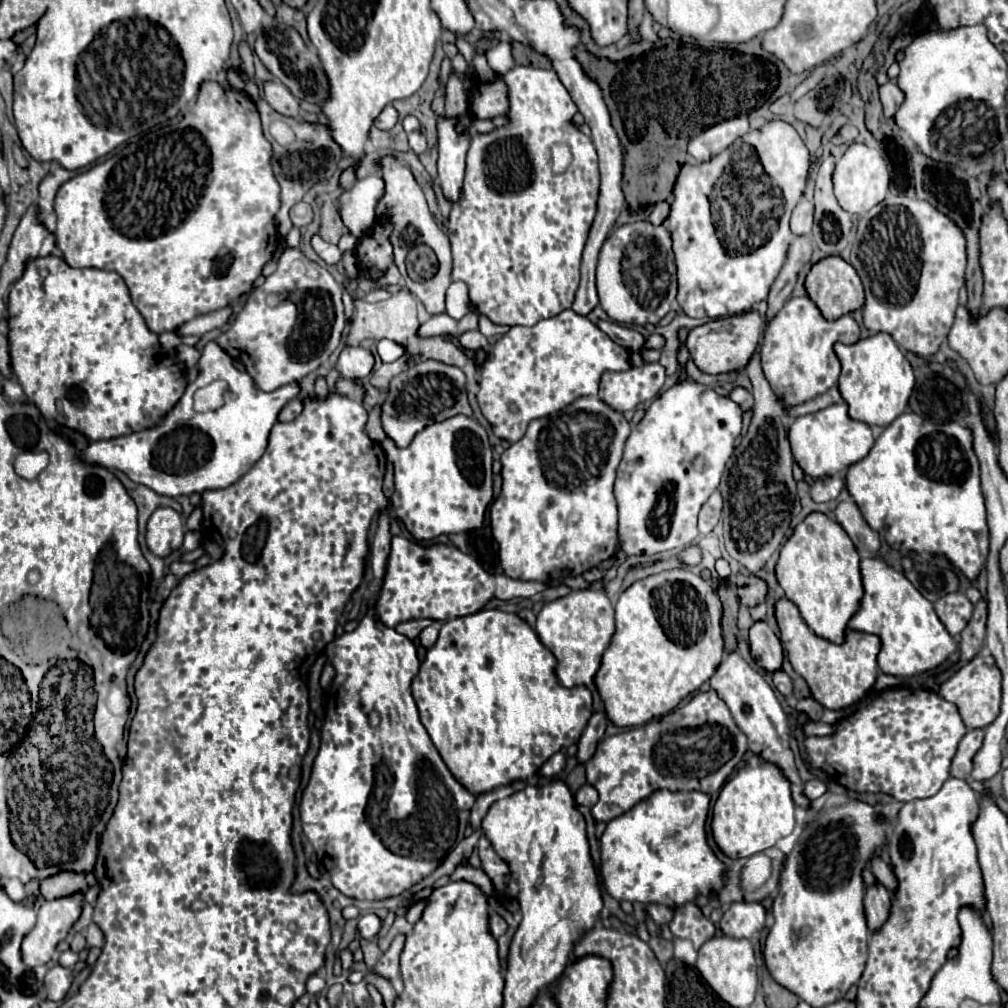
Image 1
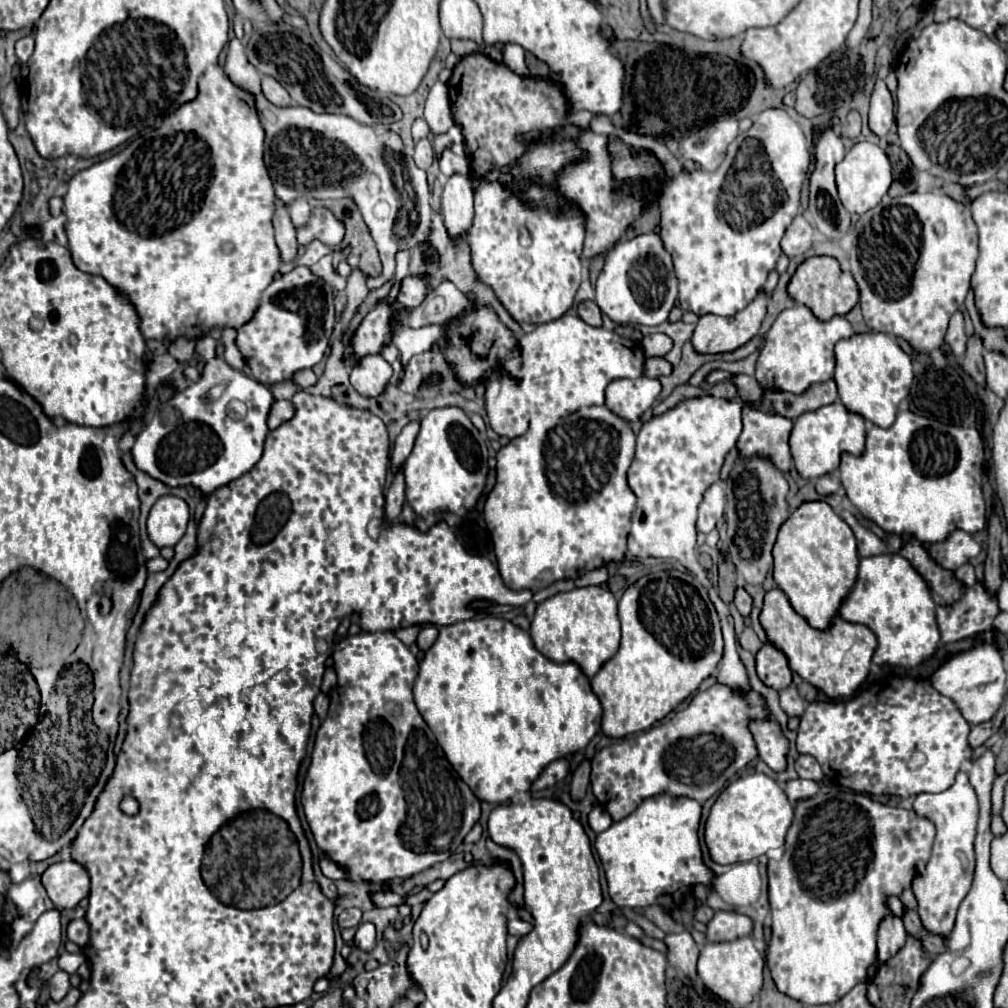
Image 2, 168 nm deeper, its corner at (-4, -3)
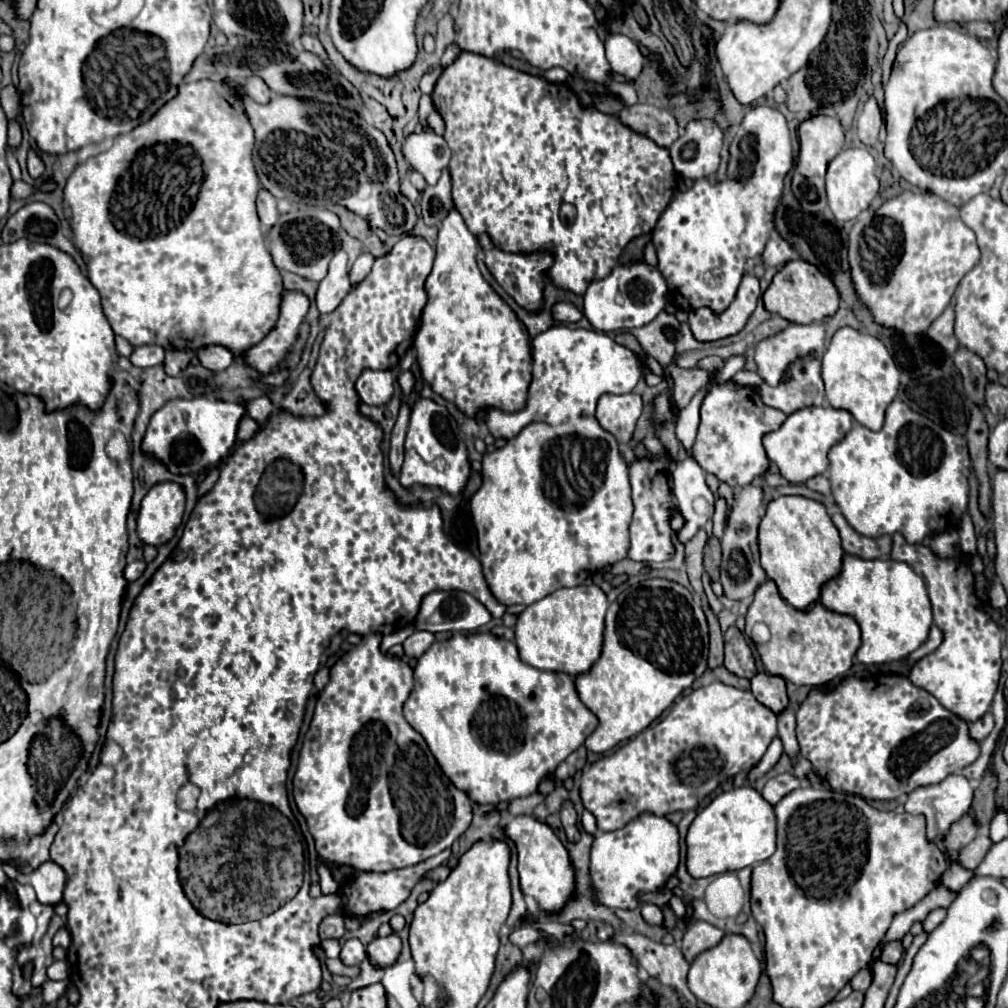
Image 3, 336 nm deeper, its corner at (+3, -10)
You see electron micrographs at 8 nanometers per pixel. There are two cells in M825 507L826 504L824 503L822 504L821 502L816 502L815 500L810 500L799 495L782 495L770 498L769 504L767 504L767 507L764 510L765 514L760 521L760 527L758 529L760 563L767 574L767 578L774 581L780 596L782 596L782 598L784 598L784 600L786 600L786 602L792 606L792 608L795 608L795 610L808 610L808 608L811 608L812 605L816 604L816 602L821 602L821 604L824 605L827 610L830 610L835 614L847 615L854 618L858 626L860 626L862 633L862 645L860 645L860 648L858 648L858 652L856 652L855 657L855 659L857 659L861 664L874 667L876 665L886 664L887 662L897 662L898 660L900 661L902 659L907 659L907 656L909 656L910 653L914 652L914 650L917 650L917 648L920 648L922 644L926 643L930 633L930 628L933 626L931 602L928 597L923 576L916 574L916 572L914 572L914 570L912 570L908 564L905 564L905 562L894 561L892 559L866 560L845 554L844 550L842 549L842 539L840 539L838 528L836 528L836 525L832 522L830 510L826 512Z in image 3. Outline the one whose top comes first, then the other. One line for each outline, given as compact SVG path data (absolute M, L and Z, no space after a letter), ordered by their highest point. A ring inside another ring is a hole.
M774 496L770 498L765 508L765 514L760 521L758 529L758 543L760 550L760 563L767 574L767 578L774 581L780 596L795 608L795 610L808 610L820 601L820 593L824 585L840 575L844 550L838 528L833 524L831 512L826 512L826 504L804 498L803 496Z
M844 554L840 575L824 585L819 602L835 614L856 620L862 633L862 645L855 659L869 667L907 659L926 643L933 626L931 602L923 576L905 562L892 559L866 560Z

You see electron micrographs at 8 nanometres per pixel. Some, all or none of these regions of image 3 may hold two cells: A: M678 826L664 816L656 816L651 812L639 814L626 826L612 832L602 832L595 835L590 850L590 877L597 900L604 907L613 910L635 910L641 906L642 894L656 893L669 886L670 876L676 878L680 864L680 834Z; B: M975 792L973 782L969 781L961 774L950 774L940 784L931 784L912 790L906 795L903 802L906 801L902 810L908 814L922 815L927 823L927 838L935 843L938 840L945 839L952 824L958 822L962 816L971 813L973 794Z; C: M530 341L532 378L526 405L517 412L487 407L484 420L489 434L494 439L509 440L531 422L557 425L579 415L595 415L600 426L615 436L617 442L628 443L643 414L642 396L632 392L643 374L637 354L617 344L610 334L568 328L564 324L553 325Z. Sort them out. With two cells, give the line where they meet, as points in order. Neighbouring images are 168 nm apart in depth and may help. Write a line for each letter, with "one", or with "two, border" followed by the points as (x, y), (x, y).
A: one
B: one
C: two, border (631, 392), (604, 393), (596, 402), (595, 414)

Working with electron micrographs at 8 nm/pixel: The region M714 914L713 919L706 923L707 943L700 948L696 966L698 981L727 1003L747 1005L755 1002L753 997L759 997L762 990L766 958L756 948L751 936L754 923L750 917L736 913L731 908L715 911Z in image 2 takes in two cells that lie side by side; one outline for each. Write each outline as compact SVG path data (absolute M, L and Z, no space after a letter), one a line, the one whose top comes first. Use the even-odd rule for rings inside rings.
M731 908L714 912L713 919L706 923L708 943L734 941L738 937L751 936L754 923L750 917L736 913Z
M747 935L738 937L734 941L707 942L700 948L696 973L698 973L699 983L723 1001L747 1005L747 1003L755 1002L753 1000L755 995L759 997L763 985L763 967L765 965L765 954L756 948L753 937Z

